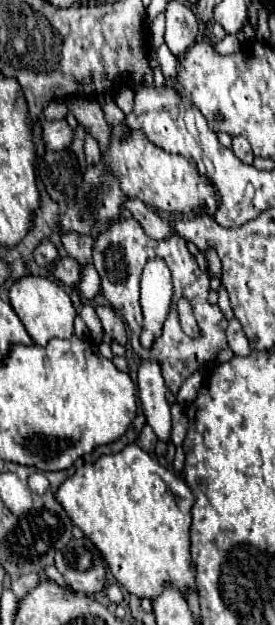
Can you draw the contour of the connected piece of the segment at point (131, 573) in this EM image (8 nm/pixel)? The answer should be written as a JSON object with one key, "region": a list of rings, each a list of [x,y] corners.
{"region":[[[136,443],[128,445],[116,455],[102,455],[96,463],[83,464],[68,477],[56,491],[56,501],[66,509],[74,525],[102,551],[108,561],[108,569],[132,595],[140,599],[156,599],[166,581],[172,581],[182,593],[194,589],[196,575],[190,557],[190,523],[194,495],[190,487],[172,471],[162,467]]]}

